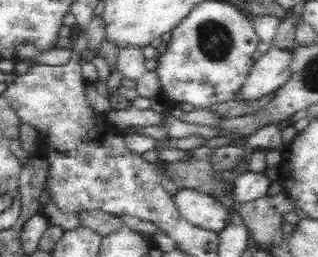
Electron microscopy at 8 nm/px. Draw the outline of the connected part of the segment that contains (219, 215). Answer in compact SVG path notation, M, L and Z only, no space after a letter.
M178 187L172 199L178 212L198 228L220 232L228 224L227 209L210 194Z

